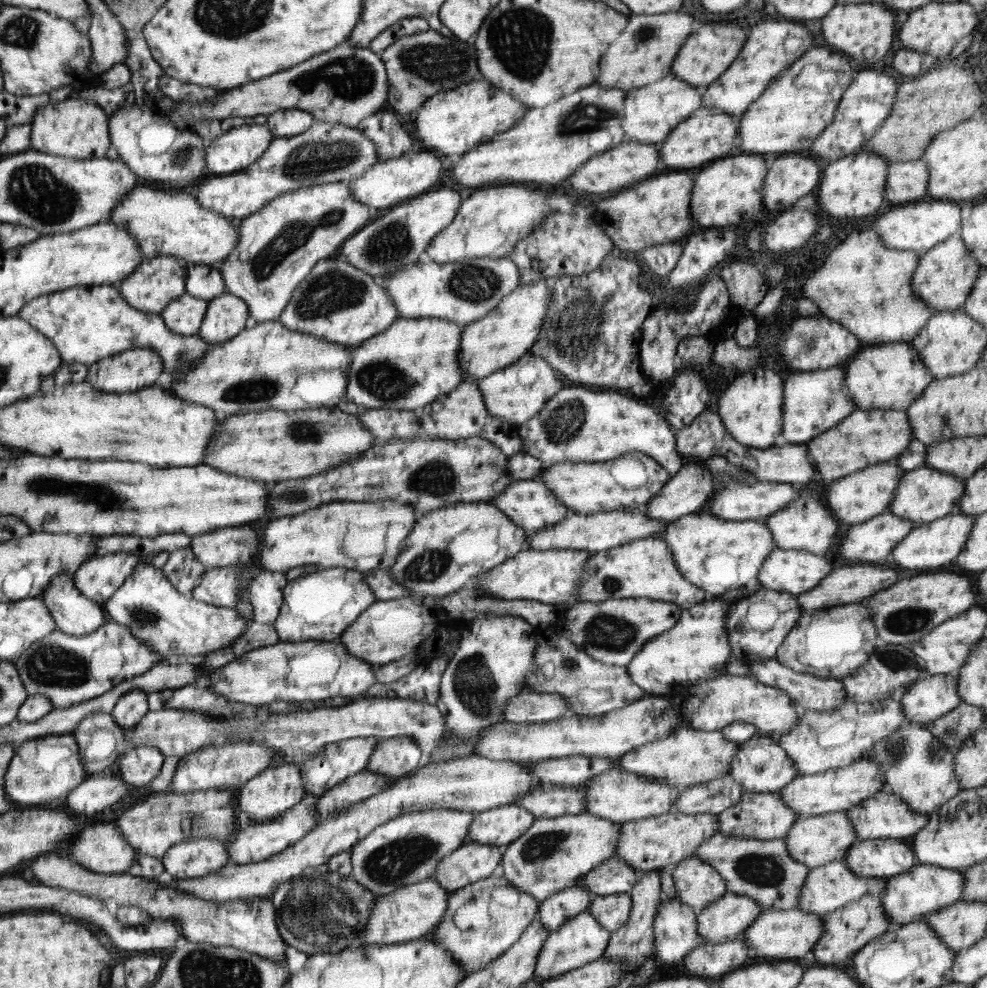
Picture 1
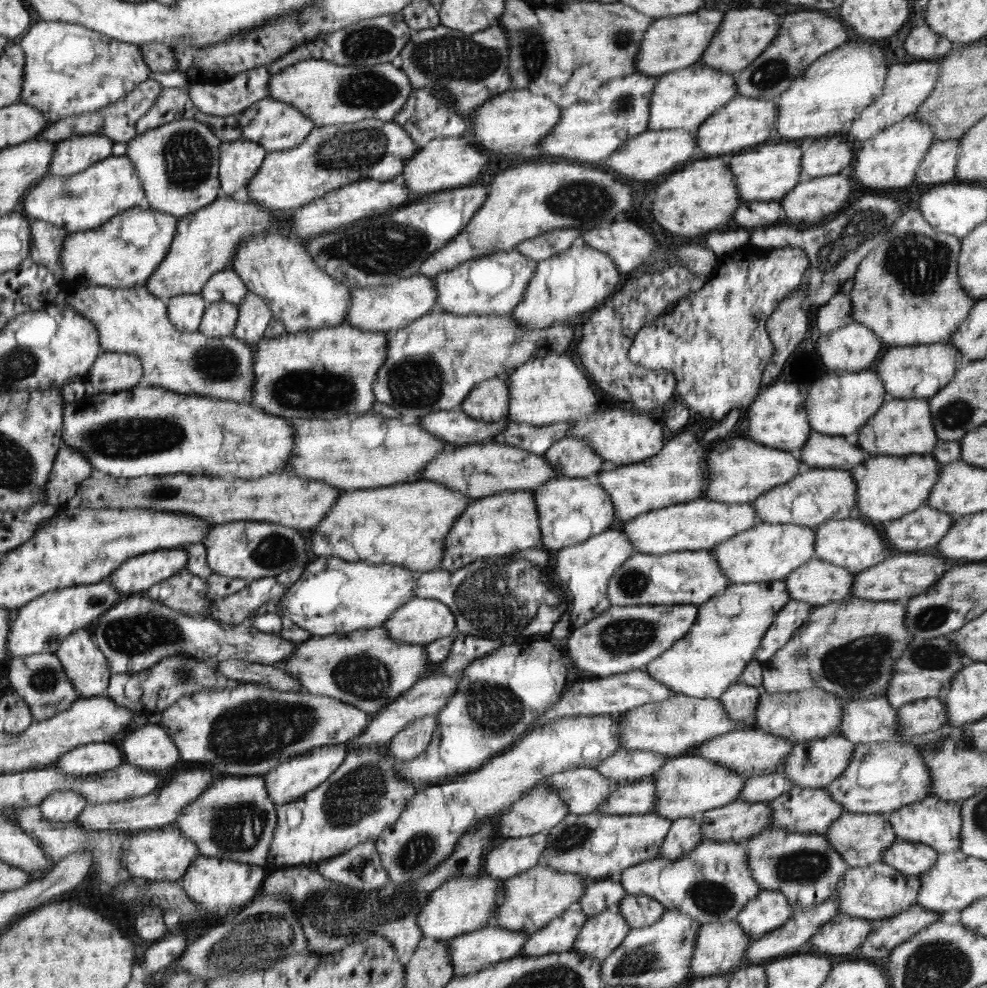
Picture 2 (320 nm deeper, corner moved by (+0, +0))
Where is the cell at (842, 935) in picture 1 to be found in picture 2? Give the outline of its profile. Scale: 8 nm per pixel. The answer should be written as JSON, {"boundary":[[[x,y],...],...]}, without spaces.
{"boundary":[[[913,905],[910,909],[900,912],[896,916],[891,916],[887,919],[880,919],[873,921],[873,931],[870,933],[870,936],[866,937],[866,940],[860,945],[859,950],[860,956],[862,958],[886,958],[890,956],[893,948],[896,948],[899,944],[904,944],[907,940],[910,940],[911,936],[914,936],[917,932],[920,932],[923,928],[928,928],[931,924],[941,920],[941,914],[926,910],[922,906]]]}

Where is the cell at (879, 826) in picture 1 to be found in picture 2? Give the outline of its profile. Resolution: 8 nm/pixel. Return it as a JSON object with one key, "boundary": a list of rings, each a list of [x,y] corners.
{"boundary":[[[929,794],[916,803],[908,804],[888,814],[888,822],[896,840],[926,844],[938,853],[952,853],[958,851],[958,845],[960,845],[958,842],[960,831],[962,831],[960,807],[962,807],[962,801],[938,800]]]}

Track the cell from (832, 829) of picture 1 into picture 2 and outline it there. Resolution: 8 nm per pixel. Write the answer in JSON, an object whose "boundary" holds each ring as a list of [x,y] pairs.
{"boundary":[[[844,812],[834,820],[830,829],[826,830],[825,837],[828,844],[842,855],[849,867],[864,867],[876,862],[883,862],[883,853],[892,847],[893,842],[896,842],[896,836],[888,822],[888,814],[880,813],[857,815]]]}

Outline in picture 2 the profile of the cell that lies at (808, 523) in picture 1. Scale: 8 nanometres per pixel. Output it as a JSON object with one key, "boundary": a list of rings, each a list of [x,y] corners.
{"boundary":[[[861,518],[829,520],[815,530],[815,558],[844,568],[853,575],[880,564],[889,554],[879,526],[866,524]]]}

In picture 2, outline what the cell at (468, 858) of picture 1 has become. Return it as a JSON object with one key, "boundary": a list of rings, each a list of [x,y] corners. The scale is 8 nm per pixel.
{"boundary":[[[545,832],[521,839],[507,838],[490,849],[483,874],[503,881],[512,878],[540,865],[546,845],[549,845],[549,836]]]}

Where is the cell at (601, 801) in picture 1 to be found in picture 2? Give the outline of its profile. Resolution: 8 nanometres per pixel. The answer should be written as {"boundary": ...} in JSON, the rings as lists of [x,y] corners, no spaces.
{"boundary":[[[684,754],[680,757],[670,758],[662,769],[654,773],[654,788],[656,788],[655,815],[670,819],[696,818],[704,812],[724,807],[739,799],[740,791],[744,789],[746,778],[736,776],[734,770],[724,768],[722,764],[714,764],[712,760]]]}

